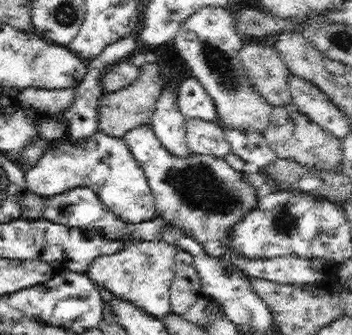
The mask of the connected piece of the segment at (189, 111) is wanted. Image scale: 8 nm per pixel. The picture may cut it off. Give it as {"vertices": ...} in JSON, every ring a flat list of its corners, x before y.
{"vertices":[[196,78,182,80,175,93,178,111,186,118,200,118,217,123,213,99]]}

